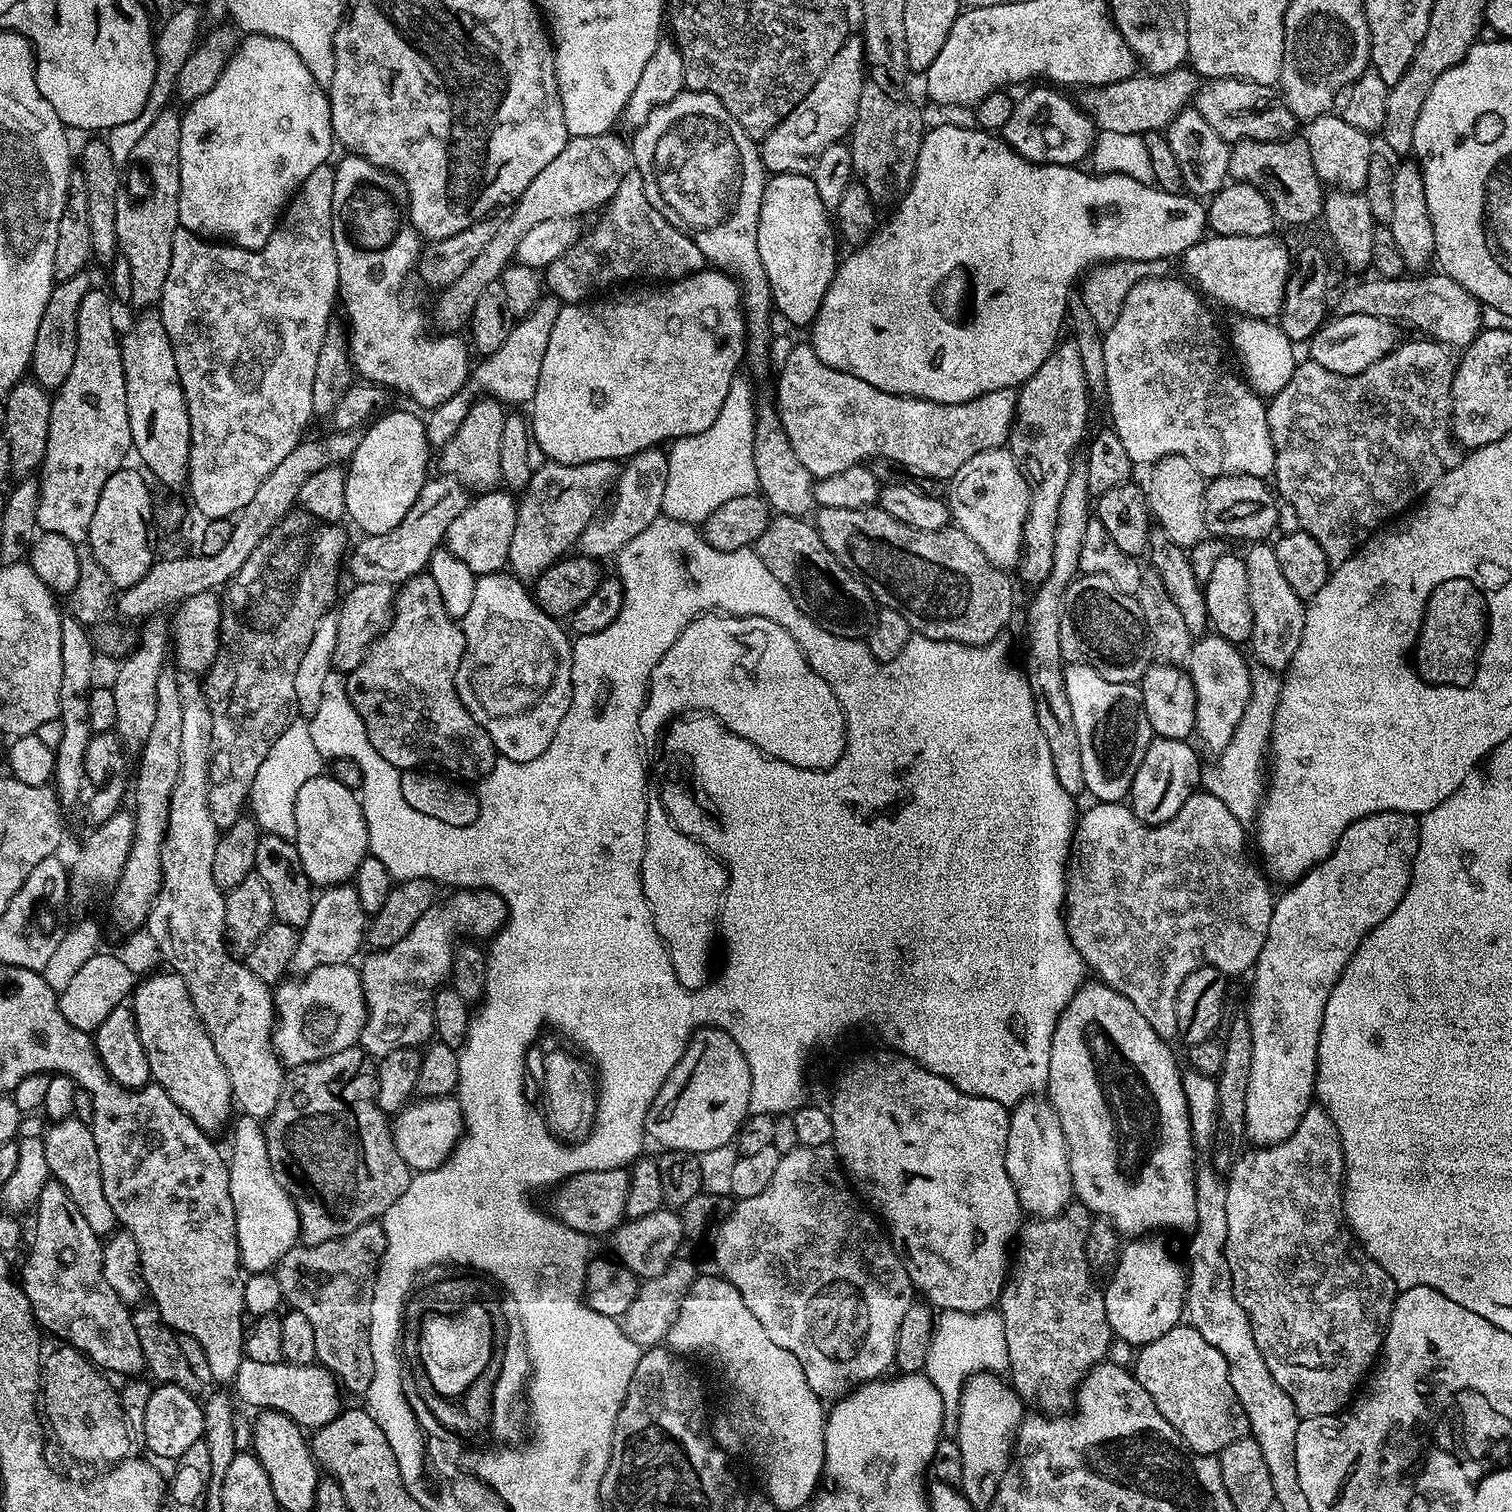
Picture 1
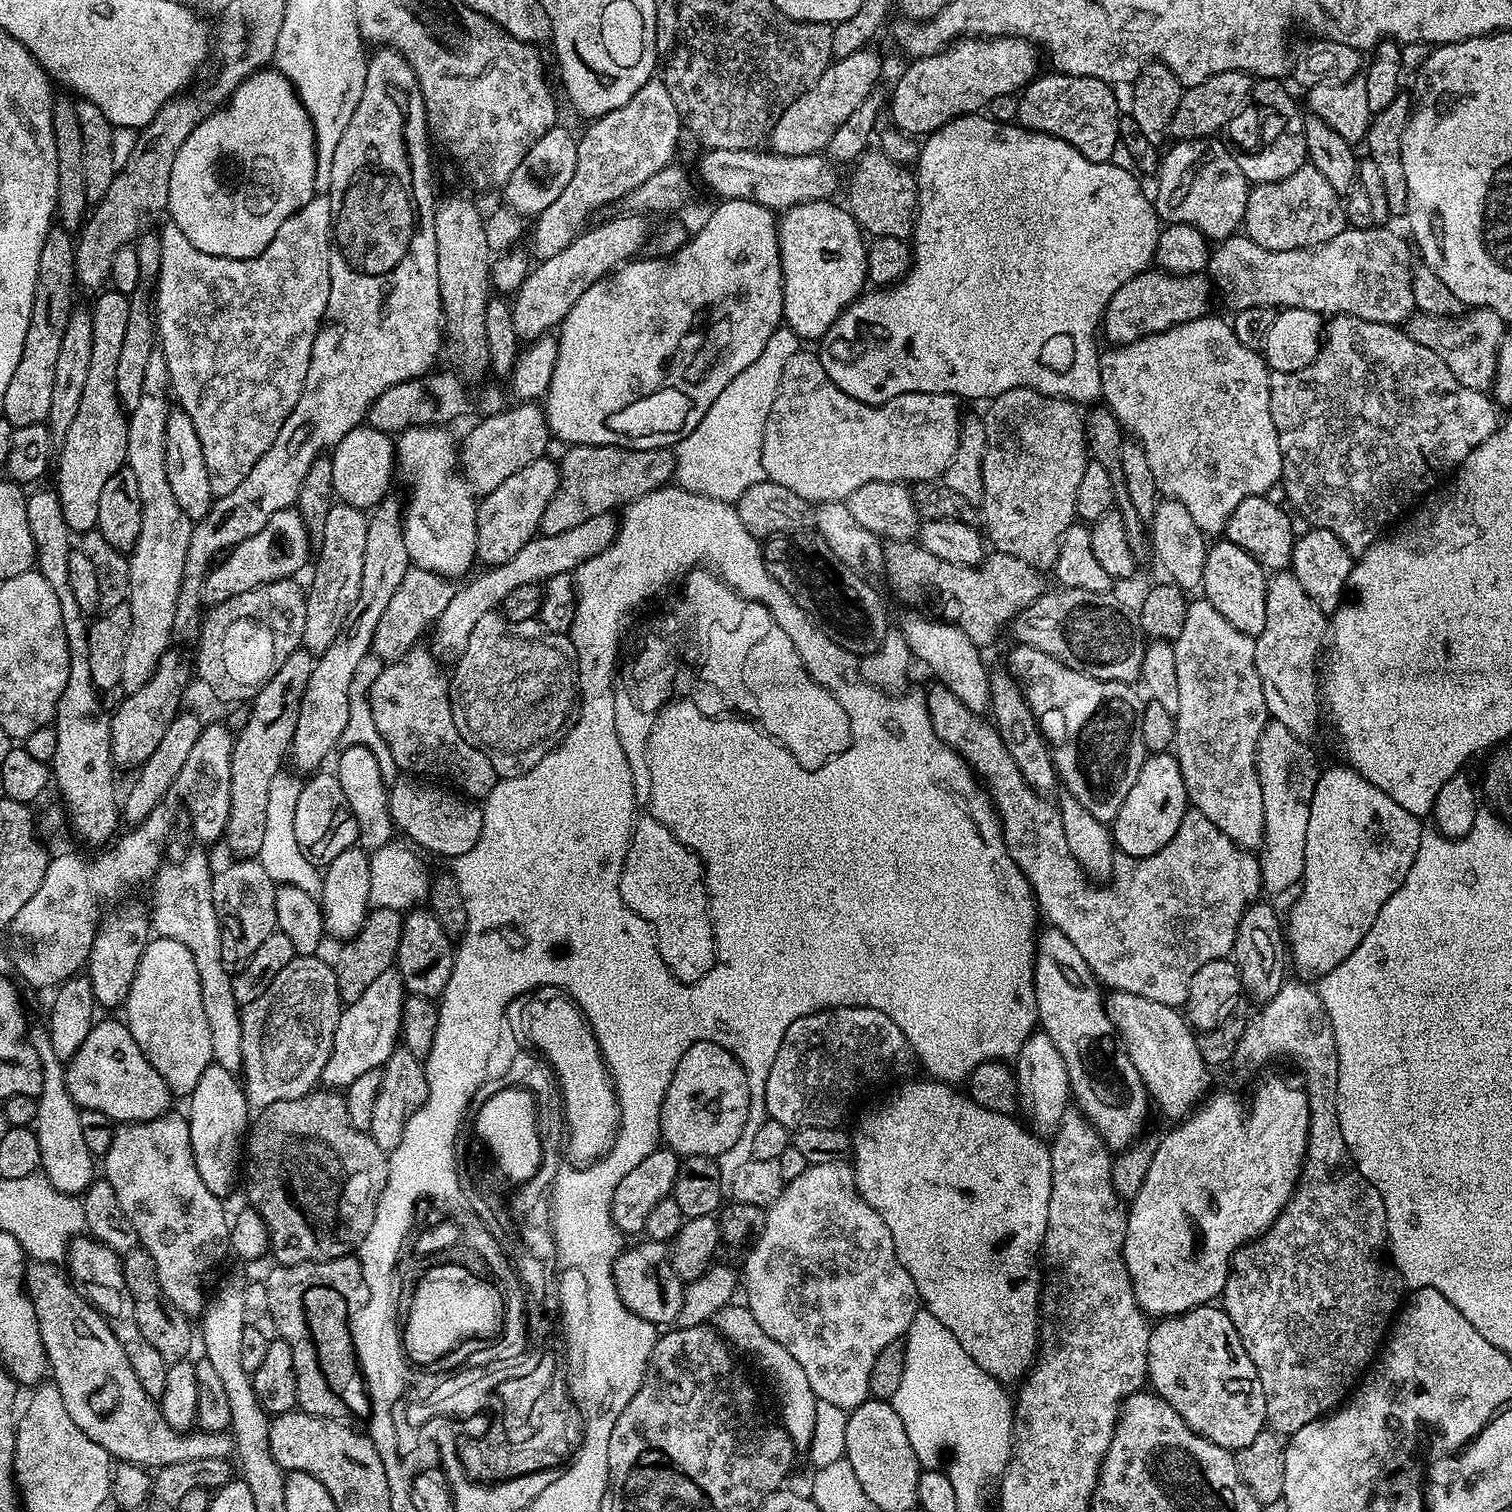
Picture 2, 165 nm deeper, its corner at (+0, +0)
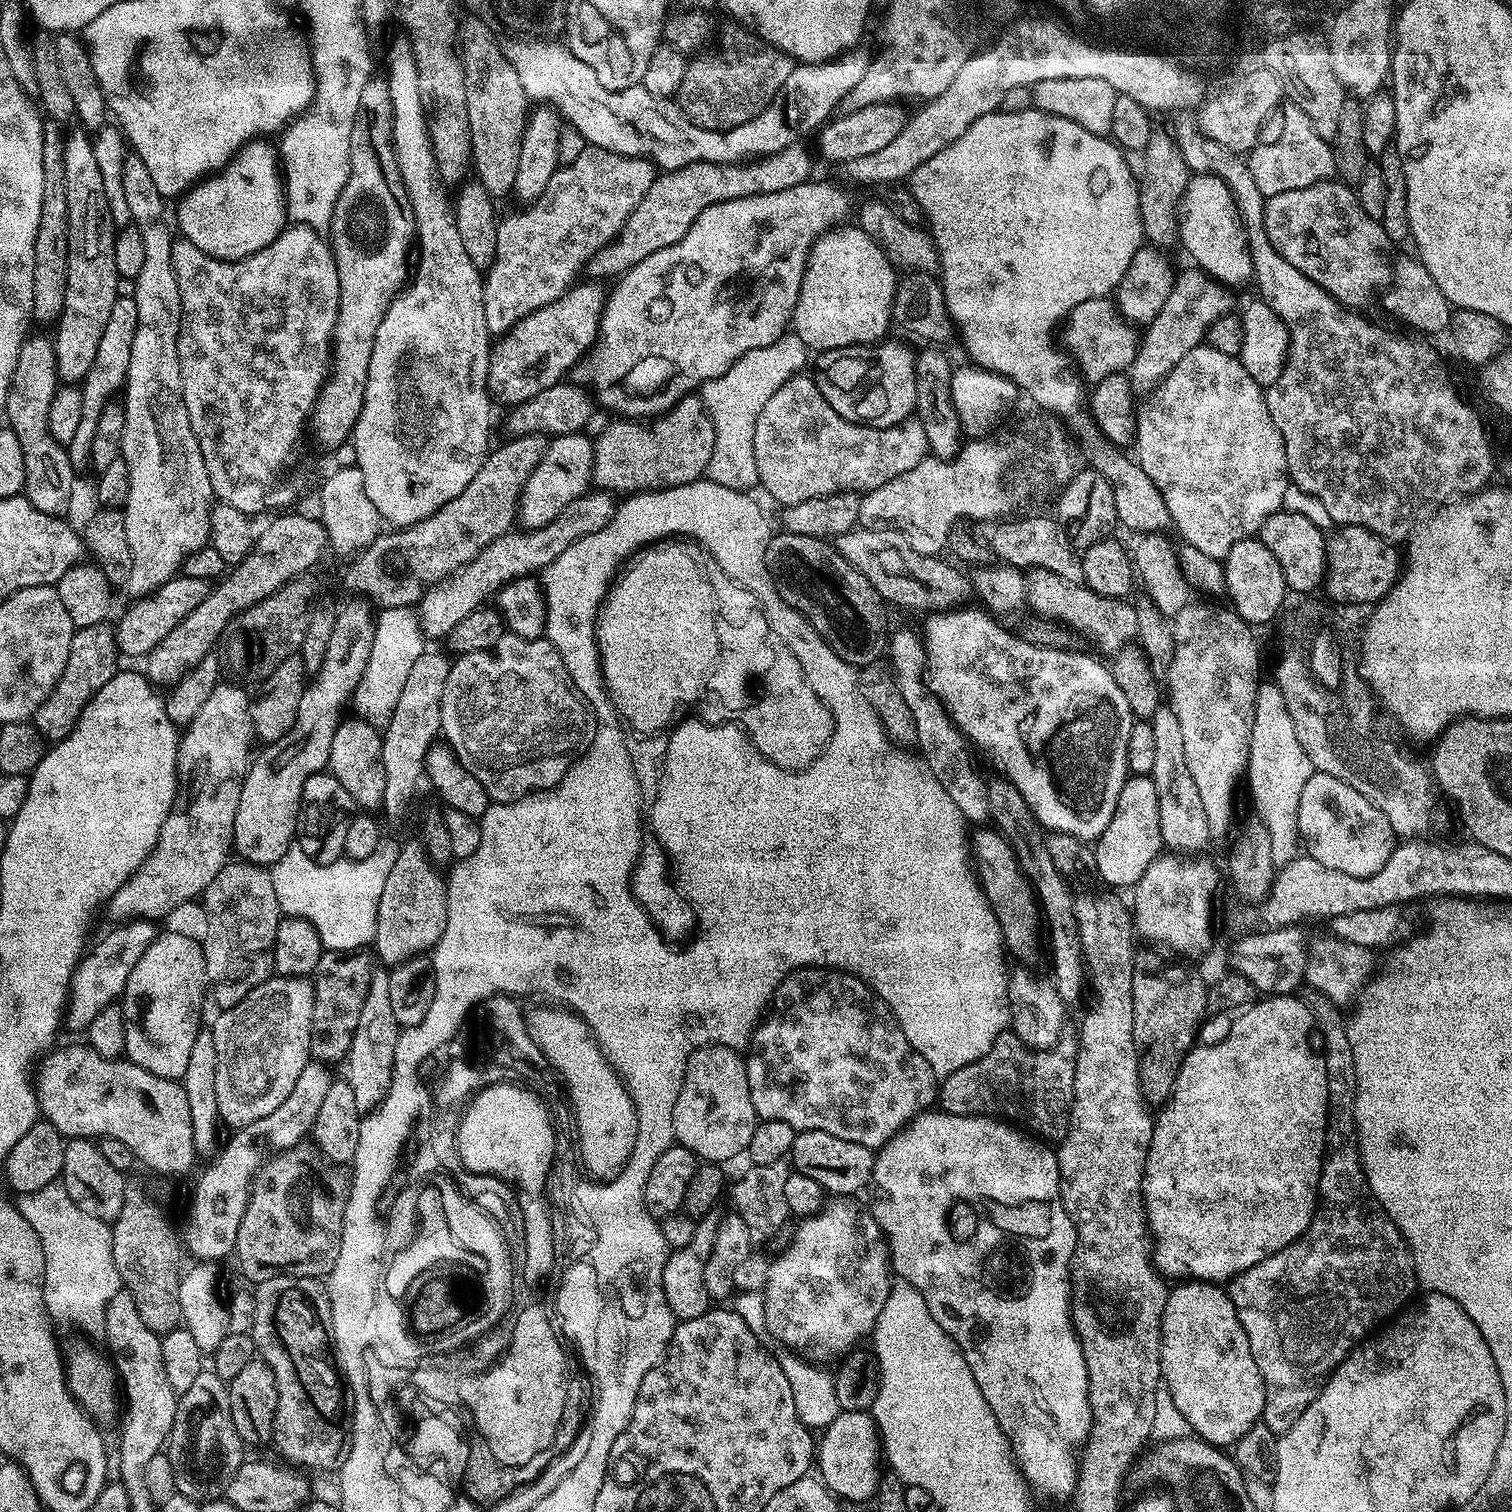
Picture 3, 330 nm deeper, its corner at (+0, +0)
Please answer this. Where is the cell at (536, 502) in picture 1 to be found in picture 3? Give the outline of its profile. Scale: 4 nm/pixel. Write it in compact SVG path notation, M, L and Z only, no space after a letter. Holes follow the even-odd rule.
M699 395L685 396L671 410L647 422L637 422L632 418L616 418L613 421L613 424L608 424L601 430L600 437L595 437L592 446L594 450L592 484L597 489L613 494L655 492L658 488L686 486L707 473L710 454L714 454L714 422L705 410L704 401Z

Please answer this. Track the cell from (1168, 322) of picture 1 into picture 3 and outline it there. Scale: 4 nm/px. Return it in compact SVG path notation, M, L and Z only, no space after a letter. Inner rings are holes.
M1205 342L1194 350L1190 350L1190 354L1186 354L1182 362L1178 362L1178 366L1170 370L1170 374L1160 379L1160 383L1145 395L1149 396L1145 400L1143 397L1136 414L1134 456L1140 468L1146 470L1146 478L1150 478L1154 486L1158 486L1158 494L1162 494L1166 502L1166 510L1172 519L1171 527L1180 531L1180 536L1184 539L1183 543L1187 547L1202 550L1202 554L1210 554L1210 558L1215 560L1223 561L1224 556L1230 554L1230 546L1234 546L1234 542L1242 542L1255 537L1266 522L1266 518L1270 518L1270 514L1281 511L1284 507L1284 495L1290 486L1286 446L1282 442L1282 434L1278 434L1278 426L1274 426L1270 418L1270 410L1266 406L1264 394L1265 389L1258 382L1254 382L1250 374L1246 374L1246 366L1242 366L1240 359L1230 354L1222 354Z

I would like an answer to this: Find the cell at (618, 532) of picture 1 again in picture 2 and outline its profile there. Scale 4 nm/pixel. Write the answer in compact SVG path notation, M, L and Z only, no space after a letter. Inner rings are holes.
M604 512L601 516L590 518L562 534L553 536L537 535L514 558L507 560L505 564L498 564L484 570L481 576L455 589L446 605L446 610L442 610L440 619L434 625L436 640L448 652L459 654L466 650L466 642L470 638L470 633L474 631L474 625L478 623L478 618L482 614L497 611L503 605L506 594L518 586L530 586L531 584L543 585L545 580L551 576L564 576L575 573L590 558L602 554L616 541L616 529L618 520L612 512Z

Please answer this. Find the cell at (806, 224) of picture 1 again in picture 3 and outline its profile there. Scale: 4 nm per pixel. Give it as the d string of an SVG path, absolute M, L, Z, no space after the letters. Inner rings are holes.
M858 226L844 227L829 228L813 242L801 282L801 292L791 318L791 331L798 338L802 338L804 345L816 354L883 341L889 335L888 328L892 324L897 269L880 249L878 242L870 238L870 234L866 234Z

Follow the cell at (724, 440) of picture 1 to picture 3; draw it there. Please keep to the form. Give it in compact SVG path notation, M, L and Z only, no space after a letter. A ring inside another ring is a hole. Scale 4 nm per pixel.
M794 334L778 337L768 346L750 350L744 356L734 361L730 370L713 380L707 380L698 390L698 395L704 401L704 408L714 422L714 454L710 454L710 466L706 473L707 479L718 482L718 486L730 486L730 490L751 493L760 483L758 466L754 466L754 426L758 426L758 414L766 407L766 402L774 398L774 393L789 380L790 377L805 371L810 349L804 345L802 338Z

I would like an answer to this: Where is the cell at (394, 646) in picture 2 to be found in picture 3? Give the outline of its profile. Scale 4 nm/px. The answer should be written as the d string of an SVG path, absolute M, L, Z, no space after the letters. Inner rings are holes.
M589 490L574 498L570 506L566 506L566 510L562 510L562 514L554 518L554 522L541 528L533 528L527 534L513 530L505 536L499 536L497 540L490 542L490 546L486 546L486 550L482 550L482 554L478 554L478 558L424 593L418 605L421 632L429 641L436 640L439 636L440 639L448 637L450 630L454 630L454 626L458 626L458 622L462 622L466 614L485 607L491 601L488 599L491 596L493 599L510 581L543 573L554 562L554 558L558 558L562 550L574 546L578 538L586 538L586 534L598 534L598 530L602 530L602 526L606 526L610 518L614 518L617 503L617 497L611 492Z

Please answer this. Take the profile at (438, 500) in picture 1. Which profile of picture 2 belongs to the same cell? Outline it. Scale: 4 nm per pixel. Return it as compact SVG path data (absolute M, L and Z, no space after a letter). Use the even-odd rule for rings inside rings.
M520 402L515 406L517 408L508 406L503 412L477 419L468 437L459 441L459 467L476 494L502 486L510 474L518 474L518 470L530 466L549 451L550 433L543 407L536 402Z

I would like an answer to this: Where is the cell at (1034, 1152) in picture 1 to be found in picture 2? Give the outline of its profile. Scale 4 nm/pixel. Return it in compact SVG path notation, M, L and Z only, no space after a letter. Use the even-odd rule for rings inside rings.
M1042 1030L1033 1031L1020 1053L1014 1058L1014 1072L1018 1104L1022 1112L1024 1108L1023 1119L1037 1136L1051 1137L1062 1122L1062 1114L1070 1111L1066 1062L1062 1062L1062 1054L1058 1054L1058 1046L1054 1046L1054 1042L1050 1042L1050 1038Z

